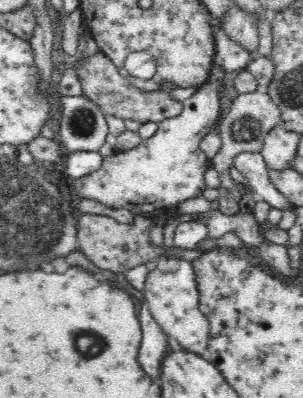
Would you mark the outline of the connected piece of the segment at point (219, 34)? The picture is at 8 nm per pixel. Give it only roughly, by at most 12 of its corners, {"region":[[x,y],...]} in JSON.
{"region":[[212,19],[214,64],[225,72],[248,67],[251,57]]}

